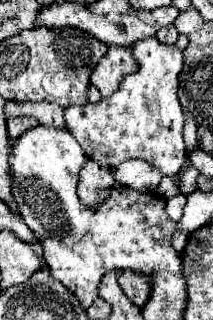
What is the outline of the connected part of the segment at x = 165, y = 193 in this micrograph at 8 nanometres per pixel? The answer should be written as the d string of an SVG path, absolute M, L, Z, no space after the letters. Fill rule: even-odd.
M179 173L177 175L173 175L173 177L165 177L165 179L161 179L161 183L159 183L159 195L161 197L165 197L165 199L169 199L169 197L173 197L173 195L179 195L179 189L177 189L177 179L179 179Z

